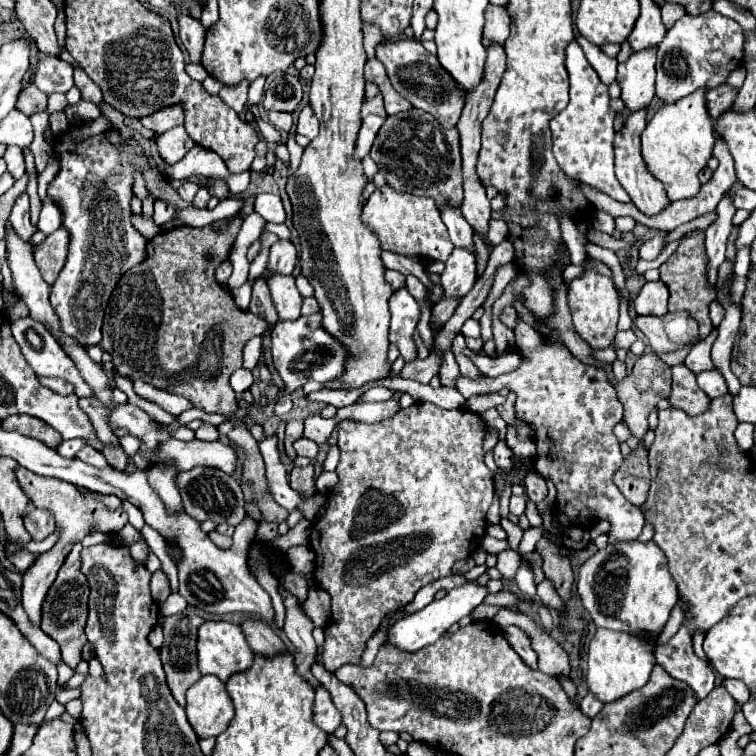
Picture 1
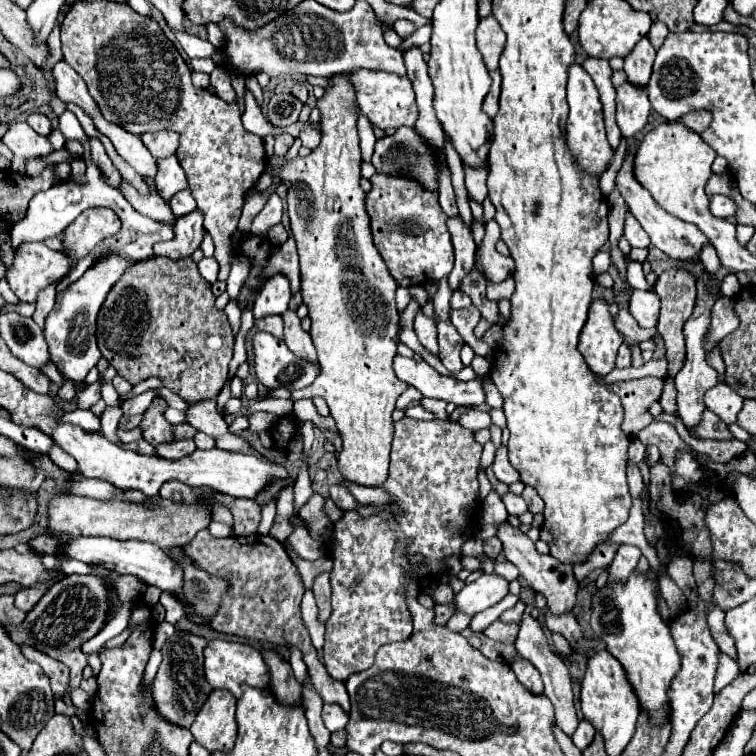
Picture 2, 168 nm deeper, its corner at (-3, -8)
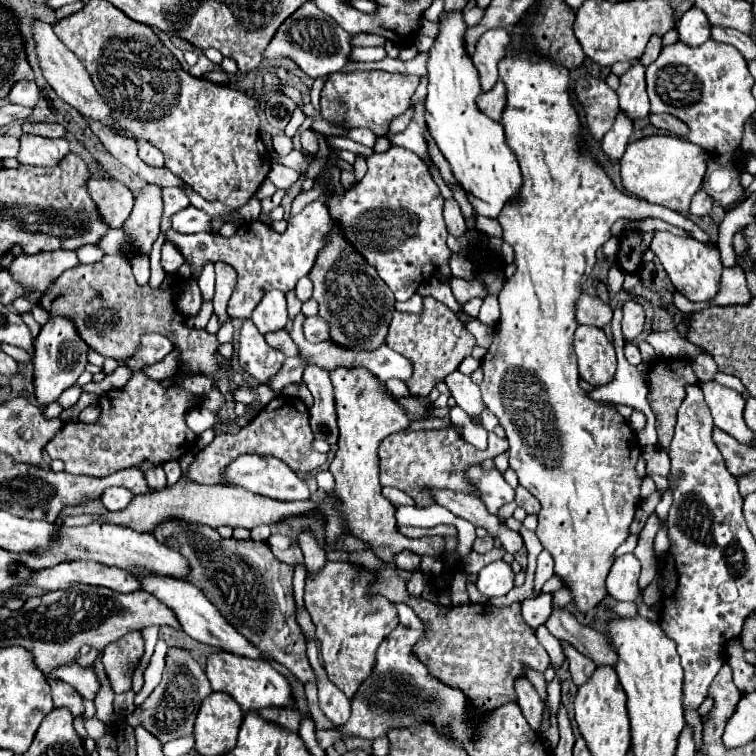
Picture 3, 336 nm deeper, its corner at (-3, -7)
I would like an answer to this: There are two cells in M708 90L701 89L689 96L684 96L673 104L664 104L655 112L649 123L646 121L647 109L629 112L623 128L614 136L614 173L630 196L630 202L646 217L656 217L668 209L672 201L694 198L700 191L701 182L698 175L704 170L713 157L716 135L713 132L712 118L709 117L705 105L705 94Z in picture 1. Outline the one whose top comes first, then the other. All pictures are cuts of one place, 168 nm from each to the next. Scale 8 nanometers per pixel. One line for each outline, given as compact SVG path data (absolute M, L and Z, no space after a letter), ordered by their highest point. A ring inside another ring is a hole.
M701 89L673 104L664 104L641 134L641 154L647 171L661 182L671 201L697 196L702 186L698 175L713 157L716 135L713 132L714 121L705 105L707 91Z
M647 109L636 110L636 113L630 111L629 116L624 121L623 128L615 133L614 173L621 187L630 196L630 202L637 207L637 210L646 217L656 217L668 209L672 201L665 193L661 182L647 171L647 165L645 165L641 154L641 134L648 124L646 121L647 113Z

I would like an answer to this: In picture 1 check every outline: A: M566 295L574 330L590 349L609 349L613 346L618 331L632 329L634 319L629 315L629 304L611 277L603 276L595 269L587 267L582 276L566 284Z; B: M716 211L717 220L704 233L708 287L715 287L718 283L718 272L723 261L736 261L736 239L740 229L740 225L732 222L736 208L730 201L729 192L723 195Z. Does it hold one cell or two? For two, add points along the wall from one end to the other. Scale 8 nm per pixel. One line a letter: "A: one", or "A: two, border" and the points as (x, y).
A: two, border (615, 285), (614, 287), (619, 298), (619, 315), (616, 320), (616, 328), (618, 330)
B: two, border (734, 225), (725, 244), (724, 257), (726, 260)

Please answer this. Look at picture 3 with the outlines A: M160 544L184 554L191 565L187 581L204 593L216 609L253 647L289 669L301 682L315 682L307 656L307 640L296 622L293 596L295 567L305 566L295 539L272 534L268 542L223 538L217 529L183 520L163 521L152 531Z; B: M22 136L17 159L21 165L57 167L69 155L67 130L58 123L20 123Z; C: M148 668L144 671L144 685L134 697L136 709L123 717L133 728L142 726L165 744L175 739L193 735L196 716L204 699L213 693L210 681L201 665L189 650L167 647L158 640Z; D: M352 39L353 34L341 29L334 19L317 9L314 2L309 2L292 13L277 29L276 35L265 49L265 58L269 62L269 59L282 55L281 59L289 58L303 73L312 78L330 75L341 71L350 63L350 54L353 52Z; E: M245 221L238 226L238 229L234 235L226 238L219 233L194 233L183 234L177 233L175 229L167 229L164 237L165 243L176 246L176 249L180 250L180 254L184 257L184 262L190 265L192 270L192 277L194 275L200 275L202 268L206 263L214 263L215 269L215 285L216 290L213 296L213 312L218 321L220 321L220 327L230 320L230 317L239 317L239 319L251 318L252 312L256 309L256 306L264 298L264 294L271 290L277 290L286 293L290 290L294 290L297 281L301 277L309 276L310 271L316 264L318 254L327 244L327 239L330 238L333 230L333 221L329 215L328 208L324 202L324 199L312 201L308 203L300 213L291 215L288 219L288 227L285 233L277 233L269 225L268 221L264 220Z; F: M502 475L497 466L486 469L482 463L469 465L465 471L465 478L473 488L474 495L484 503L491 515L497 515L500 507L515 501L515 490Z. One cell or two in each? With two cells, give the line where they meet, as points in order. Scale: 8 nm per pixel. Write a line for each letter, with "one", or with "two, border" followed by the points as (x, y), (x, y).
A: two, border (268, 542), (267, 544), (271, 552), (280, 561), (286, 562), (294, 568)
B: two, border (22, 134), (35, 134), (52, 138), (67, 137)
C: two, border (169, 647), (166, 651), (159, 683), (136, 708)
D: one
E: two, border (215, 264), (218, 261), (229, 264), (236, 272), (236, 282), (226, 306), (229, 317)
F: one

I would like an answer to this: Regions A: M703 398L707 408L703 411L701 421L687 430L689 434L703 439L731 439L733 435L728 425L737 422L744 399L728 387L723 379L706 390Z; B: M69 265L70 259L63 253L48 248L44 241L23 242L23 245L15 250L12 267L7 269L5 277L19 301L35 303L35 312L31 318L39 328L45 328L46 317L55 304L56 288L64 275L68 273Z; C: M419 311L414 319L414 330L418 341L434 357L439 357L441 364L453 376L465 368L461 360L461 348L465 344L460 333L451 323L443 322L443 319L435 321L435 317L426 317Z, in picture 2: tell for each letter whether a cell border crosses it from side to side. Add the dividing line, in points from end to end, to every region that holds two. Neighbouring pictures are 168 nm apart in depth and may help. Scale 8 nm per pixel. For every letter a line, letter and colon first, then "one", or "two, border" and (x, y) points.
A: two, border (707, 408), (717, 415), (727, 425)
B: two, border (60, 279), (56, 279), (46, 285), (36, 295), (35, 302)
C: two, border (436, 321), (437, 339), (439, 356)

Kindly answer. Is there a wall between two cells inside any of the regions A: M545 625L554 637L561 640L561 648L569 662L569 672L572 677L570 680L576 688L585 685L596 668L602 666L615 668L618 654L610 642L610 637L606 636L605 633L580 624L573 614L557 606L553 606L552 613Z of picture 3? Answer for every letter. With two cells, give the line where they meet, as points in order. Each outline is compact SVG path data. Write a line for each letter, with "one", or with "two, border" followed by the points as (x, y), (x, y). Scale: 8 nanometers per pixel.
A: two, border (561, 641), (569, 642), (597, 667)

